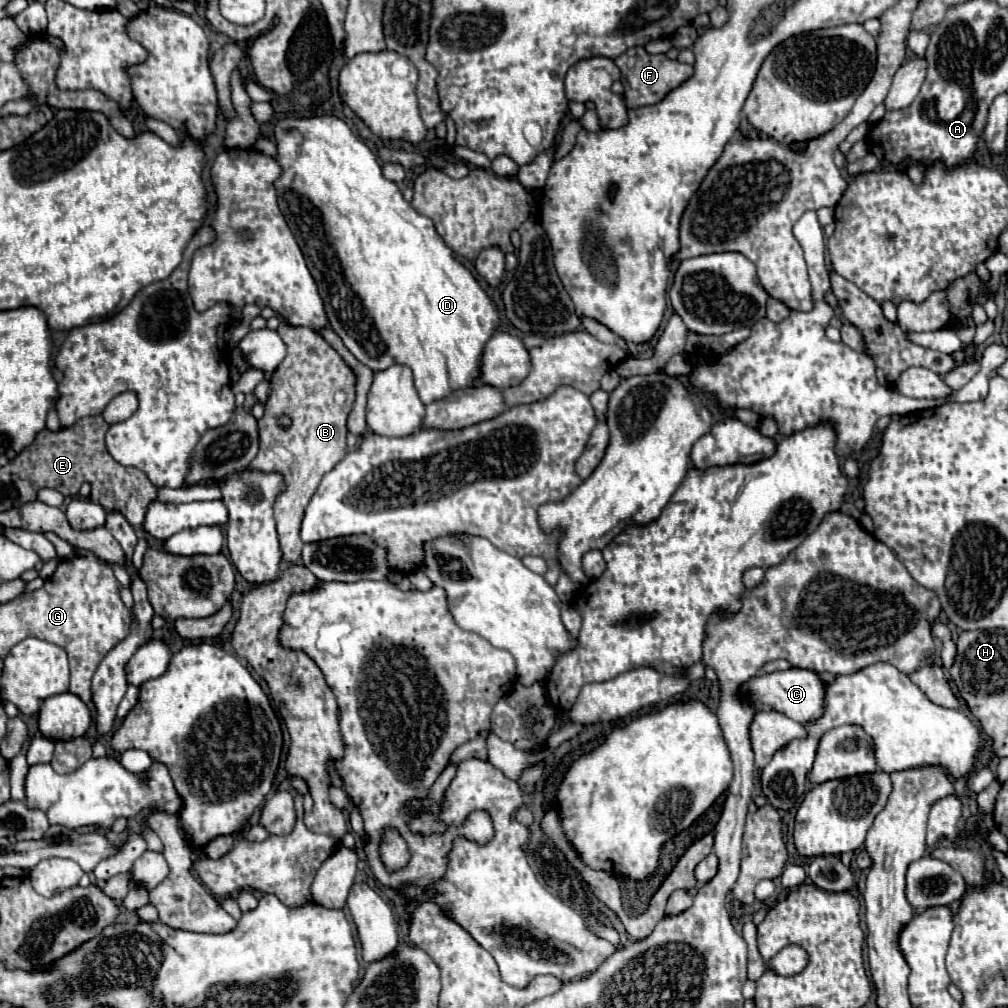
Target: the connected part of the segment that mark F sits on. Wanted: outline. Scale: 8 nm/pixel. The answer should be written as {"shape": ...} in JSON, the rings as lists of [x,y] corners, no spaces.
{"shape":[[[644,47],[628,49],[620,57],[616,57],[614,63],[622,73],[620,81],[624,85],[624,101],[626,101],[626,105],[630,109],[644,107],[644,105],[654,105],[654,103],[662,101],[664,95],[670,89],[678,87],[680,83],[684,83],[694,73],[692,65],[686,65],[686,63],[680,63],[680,61],[672,61],[666,55],[650,55],[650,53],[644,51]]]}

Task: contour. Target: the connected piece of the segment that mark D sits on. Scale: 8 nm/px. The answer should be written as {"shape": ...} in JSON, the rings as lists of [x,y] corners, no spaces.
{"shape":[[[334,115],[286,117],[286,119],[280,119],[274,125],[274,139],[276,139],[276,147],[278,147],[276,161],[278,161],[278,165],[282,165],[282,177],[278,177],[278,181],[274,181],[274,187],[278,189],[278,205],[282,209],[282,215],[288,223],[290,231],[294,233],[296,241],[300,245],[304,257],[306,257],[306,263],[308,263],[308,269],[310,269],[314,281],[318,283],[318,291],[320,291],[320,297],[324,301],[330,327],[338,333],[338,337],[344,341],[344,345],[350,349],[350,353],[358,361],[362,361],[366,367],[370,367],[372,371],[388,369],[394,363],[408,365],[414,373],[416,389],[418,389],[420,399],[424,403],[444,399],[446,395],[450,395],[456,389],[474,385],[476,377],[480,373],[482,349],[484,349],[486,341],[490,339],[490,335],[494,333],[494,327],[500,323],[500,315],[494,309],[494,305],[490,303],[488,295],[480,289],[480,285],[472,277],[472,273],[460,261],[456,261],[452,257],[452,249],[446,247],[442,237],[438,233],[434,235],[434,223],[428,217],[416,213],[412,209],[412,205],[402,197],[396,183],[382,175],[382,165],[378,163],[376,155],[370,151],[370,147],[364,141],[360,141],[352,133],[352,129],[346,125],[344,119],[334,117]]]}

